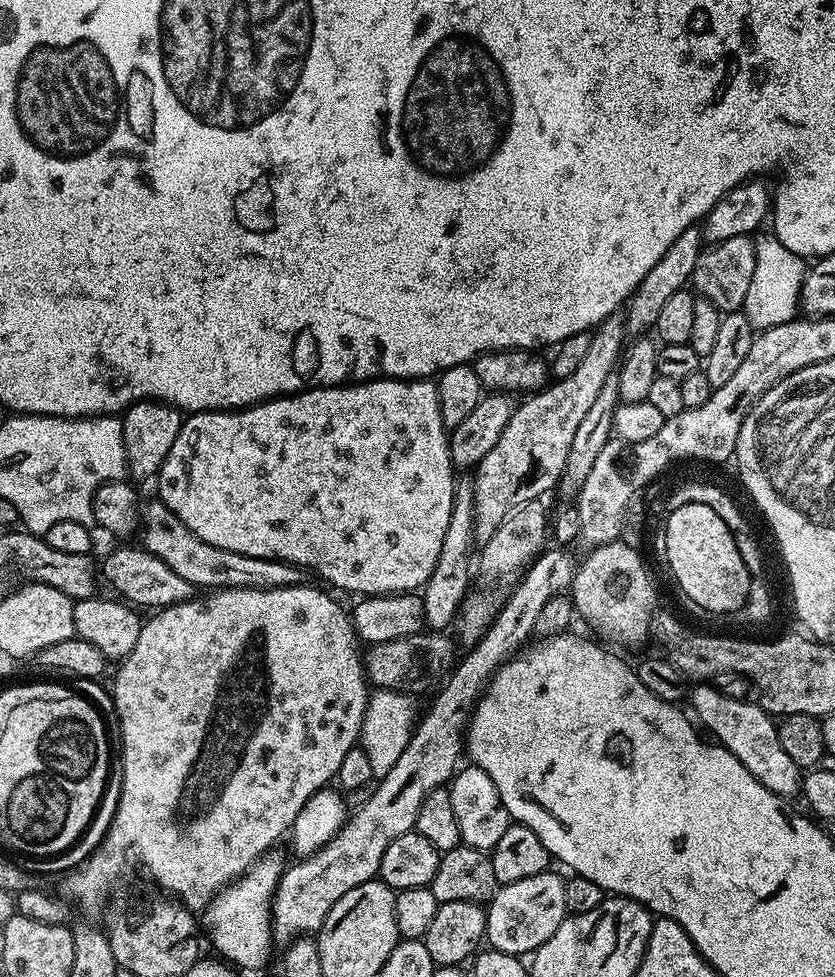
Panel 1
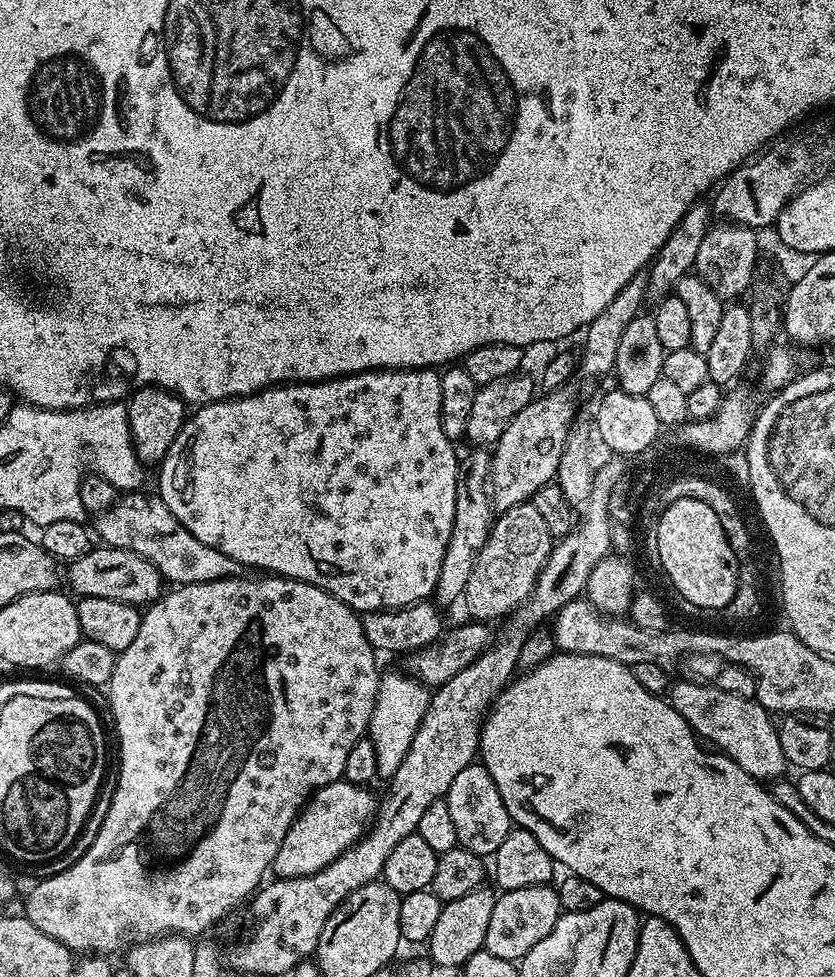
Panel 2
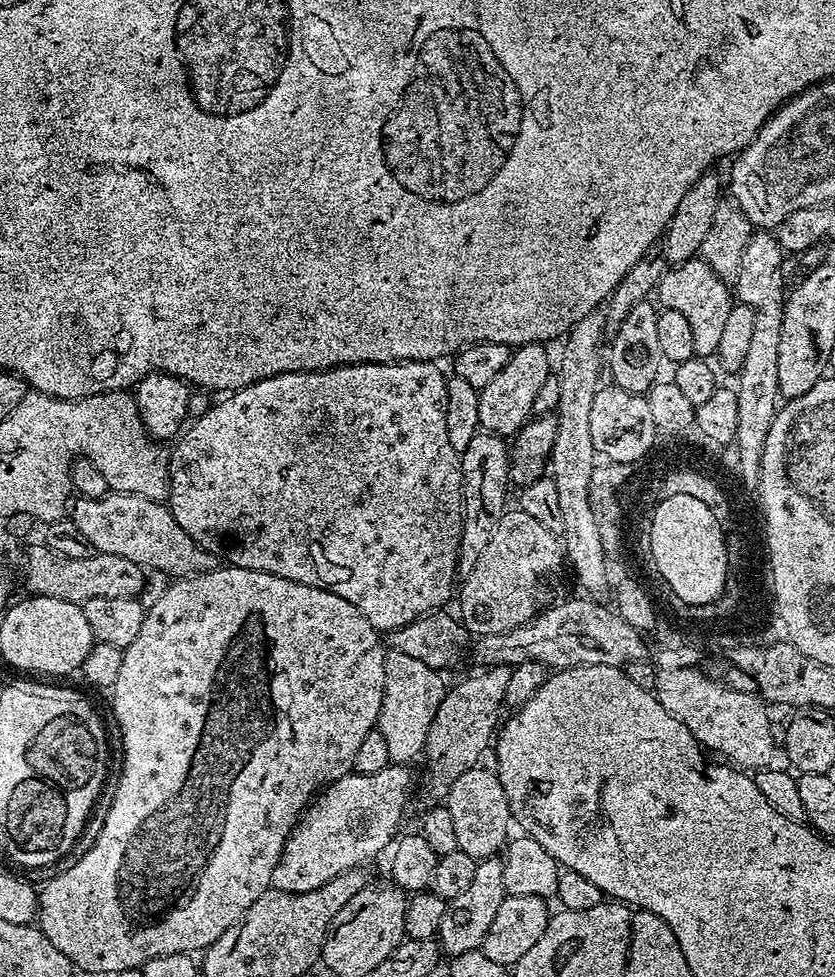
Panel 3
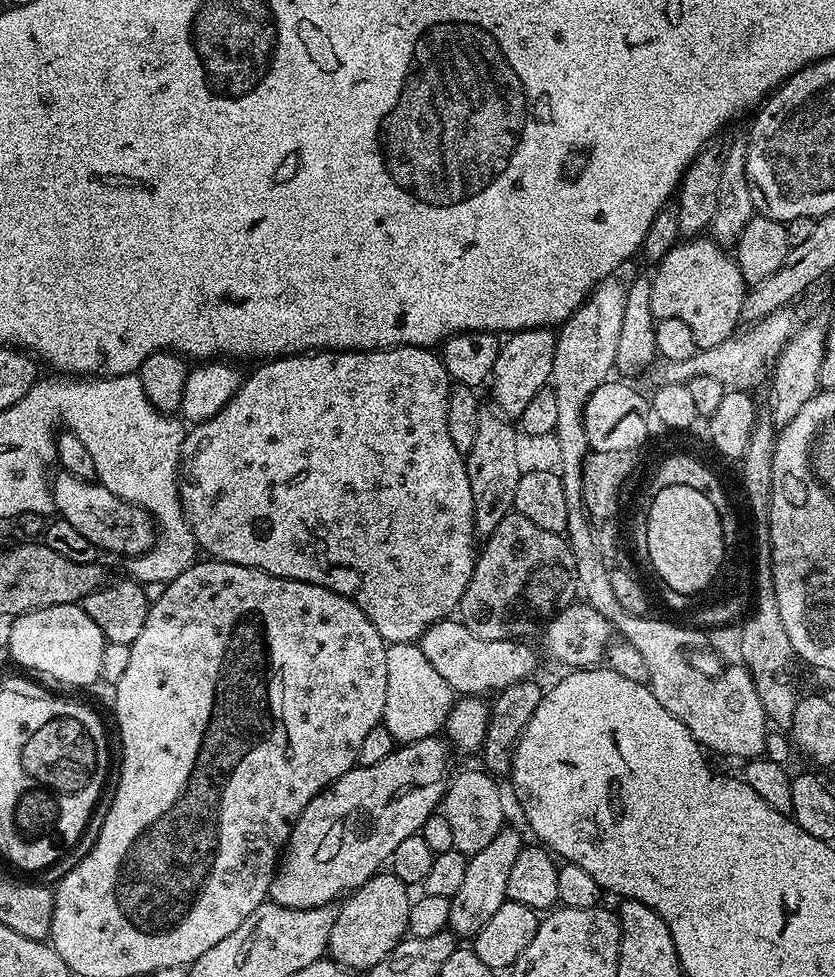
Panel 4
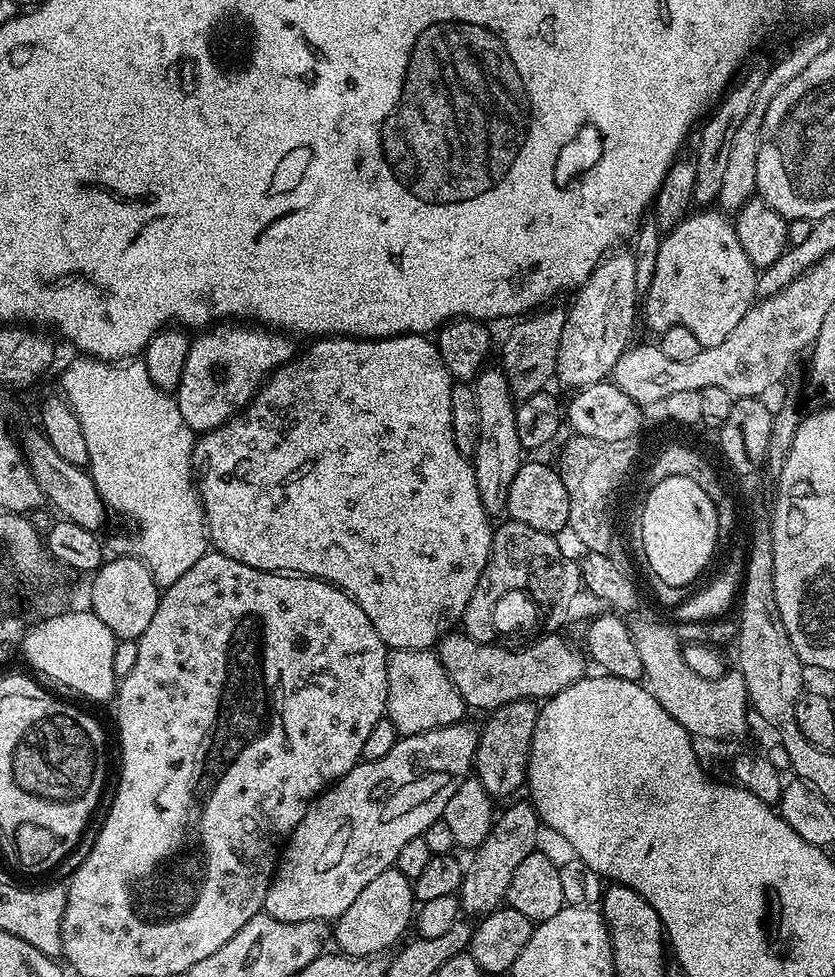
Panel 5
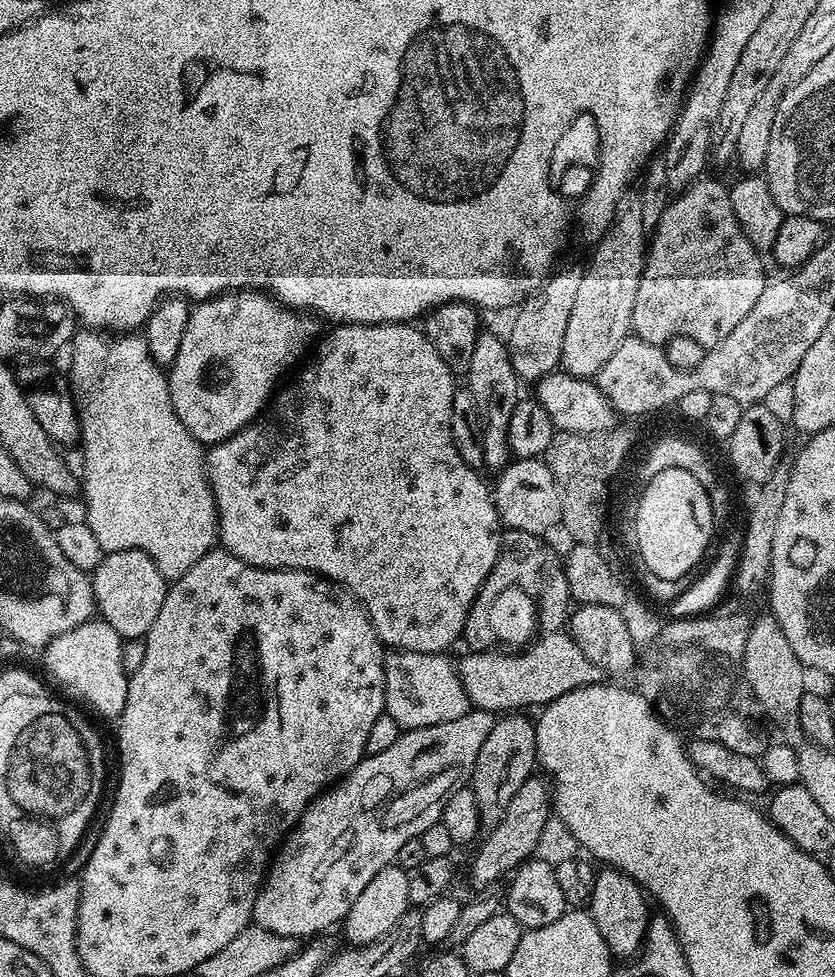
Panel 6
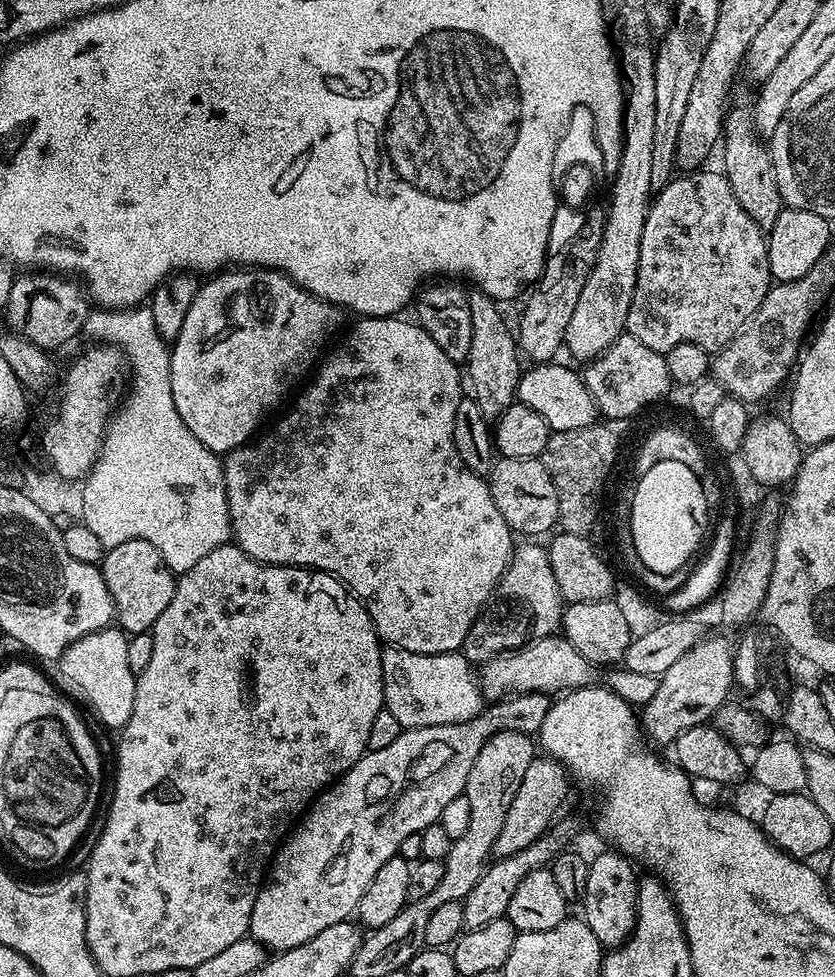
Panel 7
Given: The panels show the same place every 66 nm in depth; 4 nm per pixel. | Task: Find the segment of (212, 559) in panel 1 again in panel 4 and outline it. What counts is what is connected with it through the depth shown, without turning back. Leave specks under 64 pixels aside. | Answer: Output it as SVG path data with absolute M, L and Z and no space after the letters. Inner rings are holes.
M60 470L51 477L52 506L59 519L70 522L101 553L113 552L116 556L140 556L151 553L152 545L158 540L158 525L152 513L136 504L126 502L99 482L74 478L69 472Z

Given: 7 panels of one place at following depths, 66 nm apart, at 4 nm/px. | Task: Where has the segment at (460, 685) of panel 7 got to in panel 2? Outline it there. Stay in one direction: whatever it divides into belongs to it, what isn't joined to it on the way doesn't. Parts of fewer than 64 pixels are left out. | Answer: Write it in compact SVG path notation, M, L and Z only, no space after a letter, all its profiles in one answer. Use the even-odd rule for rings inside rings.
M403 670L385 671L378 682L378 698L374 702L374 714L370 714L370 722L366 739L374 742L374 751L378 754L378 777L387 782L402 766L402 758L406 758L406 750L410 750L410 742L414 742L414 734L418 734L418 726L422 726L422 718L428 709L430 689L427 684L414 679Z

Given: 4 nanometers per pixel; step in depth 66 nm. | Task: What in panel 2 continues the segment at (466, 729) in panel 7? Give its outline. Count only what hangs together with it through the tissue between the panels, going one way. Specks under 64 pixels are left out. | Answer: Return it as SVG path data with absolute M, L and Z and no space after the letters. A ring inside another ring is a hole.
M341 778L313 792L308 803L296 815L290 830L286 830L286 838L282 838L278 854L274 854L271 875L290 880L318 874L318 870L330 866L330 862L334 862L334 858L341 856L347 848L359 844L376 819L378 800L368 791L363 784L351 784Z

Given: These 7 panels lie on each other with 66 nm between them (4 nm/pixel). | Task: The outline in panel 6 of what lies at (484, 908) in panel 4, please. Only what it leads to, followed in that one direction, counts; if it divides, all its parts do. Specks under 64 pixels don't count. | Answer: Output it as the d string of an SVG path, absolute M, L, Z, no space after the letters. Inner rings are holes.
M533 774L519 787L510 804L506 806L505 816L497 825L487 829L484 841L479 841L480 849L472 860L472 884L476 890L488 890L491 884L496 884L500 879L516 871L525 860L533 855L532 852L540 844L544 836L544 827L548 824L550 816L550 788L543 784Z

